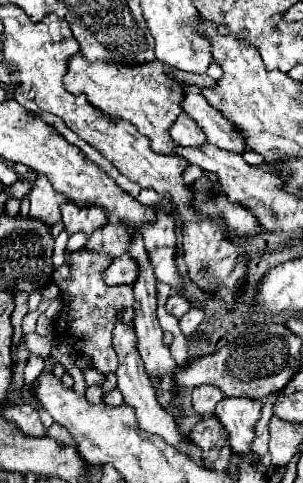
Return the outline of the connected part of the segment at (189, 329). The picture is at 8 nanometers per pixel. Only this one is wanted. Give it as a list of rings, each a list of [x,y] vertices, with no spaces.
[[[192,302],[192,308],[188,310],[188,314],[180,318],[180,330],[182,330],[184,334],[192,334],[192,332],[198,328],[198,324],[202,322],[202,318],[204,318],[204,310],[198,308],[198,306]]]

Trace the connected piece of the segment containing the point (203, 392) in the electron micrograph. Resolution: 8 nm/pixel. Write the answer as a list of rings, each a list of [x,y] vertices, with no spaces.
[[[208,384],[192,388],[190,394],[192,394],[192,406],[194,406],[194,410],[198,414],[202,414],[202,416],[214,414],[216,404],[224,398],[224,394],[216,386],[208,386]]]

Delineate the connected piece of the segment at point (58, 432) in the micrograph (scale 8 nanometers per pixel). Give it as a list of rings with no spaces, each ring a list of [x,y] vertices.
[[[52,424],[50,428],[48,428],[48,436],[52,436],[54,440],[58,440],[58,442],[64,442],[64,444],[68,444],[68,446],[74,446],[77,449],[77,444],[70,436],[70,432],[64,428],[64,426],[60,426],[60,424]]]

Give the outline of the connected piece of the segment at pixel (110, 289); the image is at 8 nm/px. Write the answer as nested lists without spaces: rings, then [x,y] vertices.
[[[80,248],[74,252],[68,252],[66,262],[54,270],[54,284],[60,288],[60,298],[62,298],[62,312],[54,322],[54,336],[58,342],[74,348],[78,346],[78,352],[82,356],[88,356],[94,364],[94,368],[102,374],[108,372],[116,372],[118,368],[118,360],[116,360],[116,352],[112,350],[112,330],[116,326],[116,318],[120,318],[122,322],[132,324],[134,322],[134,290],[128,284],[120,284],[120,286],[108,286],[104,282],[104,272],[106,268],[112,264],[112,256],[104,254],[104,252],[96,252],[90,248]]]

